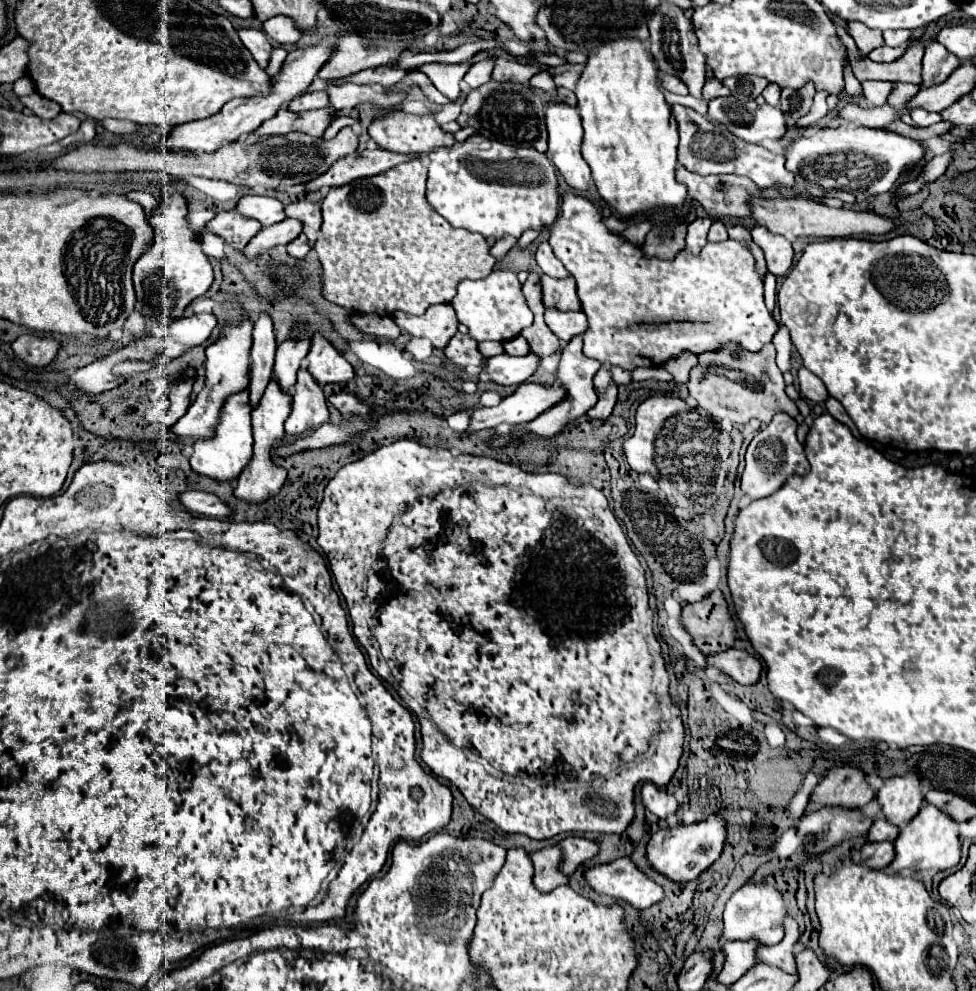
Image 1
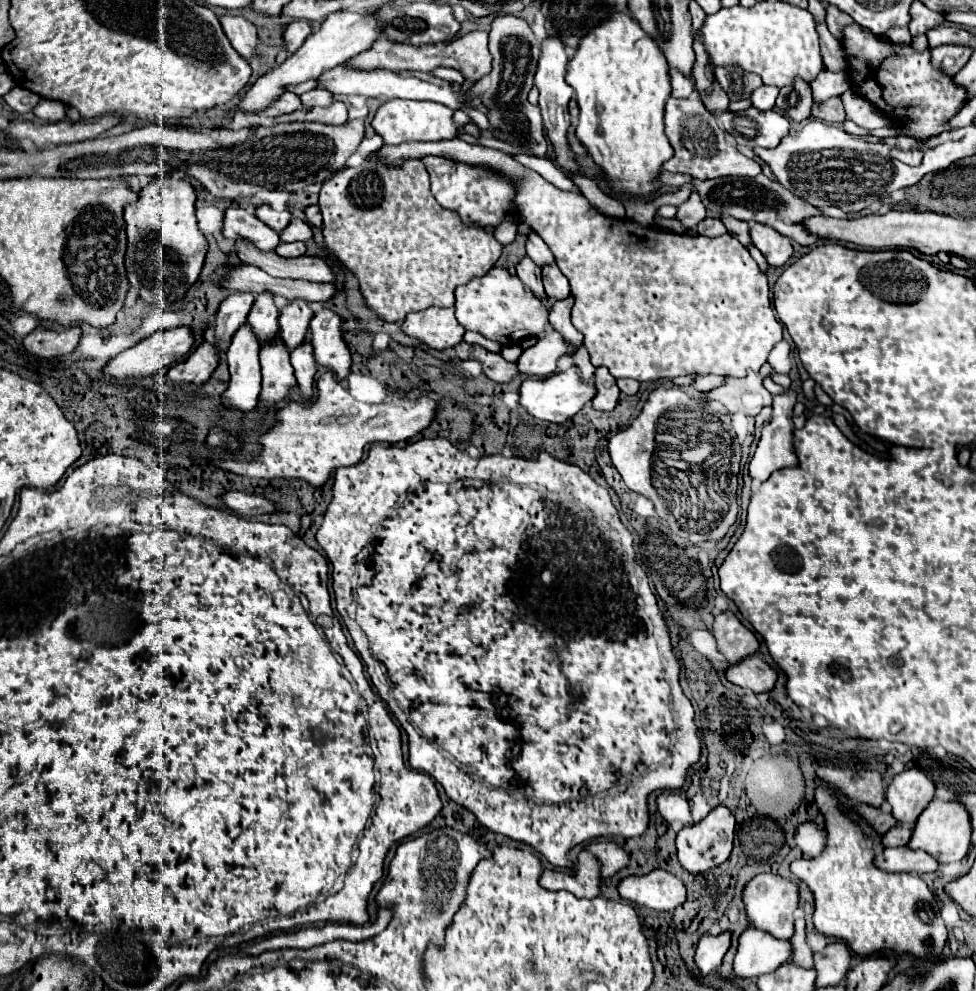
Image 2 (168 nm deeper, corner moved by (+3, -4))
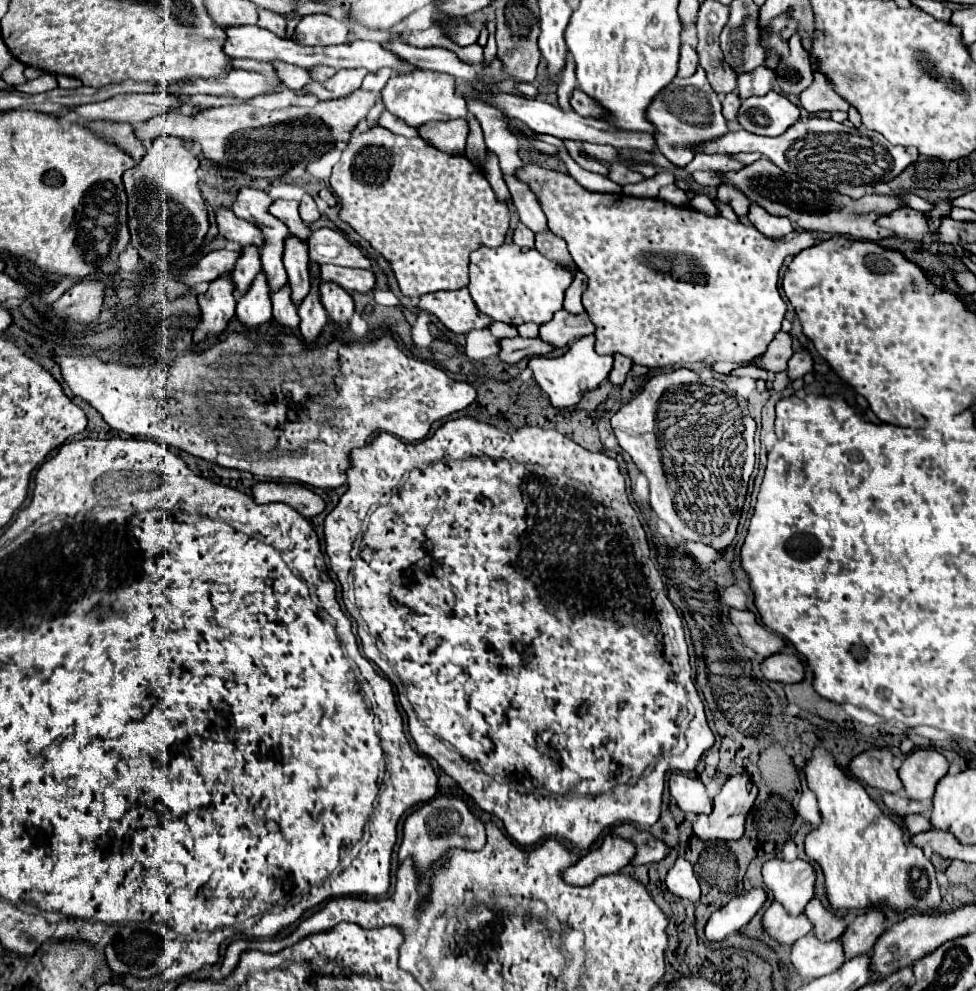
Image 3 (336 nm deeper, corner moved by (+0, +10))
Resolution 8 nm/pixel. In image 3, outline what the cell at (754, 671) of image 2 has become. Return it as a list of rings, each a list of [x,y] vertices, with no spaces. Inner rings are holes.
[[[777,654],[765,658],[761,670],[767,680],[775,680],[781,684],[797,684],[805,678],[805,666],[797,656],[789,654]]]

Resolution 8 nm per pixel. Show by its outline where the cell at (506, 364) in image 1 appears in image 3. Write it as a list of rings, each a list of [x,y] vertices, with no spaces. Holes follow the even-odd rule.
[[[559,310],[551,322],[541,326],[539,336],[545,338],[545,342],[553,342],[555,348],[563,348],[571,340],[593,332],[595,332],[595,324],[589,320],[587,312],[571,314],[567,310]]]

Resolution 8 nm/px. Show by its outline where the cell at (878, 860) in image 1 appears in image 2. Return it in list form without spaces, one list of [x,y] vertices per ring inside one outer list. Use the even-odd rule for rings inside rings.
[[[884,848],[882,854],[874,858],[874,866],[884,872],[934,872],[938,870],[938,862],[932,860],[922,850],[902,848]]]

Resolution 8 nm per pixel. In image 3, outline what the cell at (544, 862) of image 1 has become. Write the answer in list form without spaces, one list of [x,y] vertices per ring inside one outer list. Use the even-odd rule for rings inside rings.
[[[609,834],[609,836],[605,836],[605,840],[599,848],[591,850],[575,866],[565,870],[563,878],[565,878],[565,882],[569,882],[573,886],[575,884],[585,886],[599,876],[619,872],[633,860],[633,856],[635,856],[633,842],[629,842],[621,836]]]

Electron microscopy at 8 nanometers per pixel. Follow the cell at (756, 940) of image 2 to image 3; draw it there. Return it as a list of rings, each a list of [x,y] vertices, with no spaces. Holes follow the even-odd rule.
[[[773,902],[767,908],[763,922],[769,936],[779,944],[793,944],[797,938],[807,936],[813,930],[813,924],[809,918],[805,918],[805,914],[791,916],[779,902]]]

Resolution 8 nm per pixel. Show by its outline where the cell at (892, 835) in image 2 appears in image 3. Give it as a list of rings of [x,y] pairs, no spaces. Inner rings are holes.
[[[911,814],[911,816],[905,816],[905,826],[911,834],[921,834],[921,832],[927,832],[931,830],[931,822],[927,816],[923,814]]]

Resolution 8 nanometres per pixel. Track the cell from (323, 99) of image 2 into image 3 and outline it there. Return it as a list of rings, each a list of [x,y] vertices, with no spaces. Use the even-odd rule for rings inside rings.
[[[273,60],[271,64],[275,68],[277,78],[291,90],[301,90],[309,82],[309,74],[305,68],[299,68],[299,66],[293,66],[287,62],[279,62],[279,60]]]

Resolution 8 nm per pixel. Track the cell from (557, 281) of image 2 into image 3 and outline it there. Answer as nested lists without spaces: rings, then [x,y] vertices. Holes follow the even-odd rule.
[[[545,230],[535,236],[535,248],[541,254],[545,254],[547,258],[555,258],[561,264],[571,264],[569,268],[573,268],[573,260],[571,260],[571,254],[567,250],[565,240],[559,238],[557,234],[553,234],[551,230]]]

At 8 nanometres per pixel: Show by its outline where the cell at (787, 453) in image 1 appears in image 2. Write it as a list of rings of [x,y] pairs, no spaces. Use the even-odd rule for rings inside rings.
[[[786,390],[780,396],[774,396],[772,402],[772,420],[762,428],[762,436],[758,440],[756,452],[750,458],[748,464],[748,474],[754,482],[754,486],[766,482],[770,478],[772,472],[782,470],[782,468],[796,468],[798,466],[798,456],[794,452],[794,444],[792,444],[792,432],[794,432],[794,424],[792,424],[792,408],[796,404],[796,394],[792,390]]]

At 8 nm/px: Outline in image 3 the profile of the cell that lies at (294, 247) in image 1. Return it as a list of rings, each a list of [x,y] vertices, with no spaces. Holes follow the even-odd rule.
[[[289,236],[285,242],[285,254],[283,254],[285,270],[289,276],[289,286],[293,286],[293,302],[299,304],[305,294],[309,294],[309,272],[307,272],[307,246],[299,244],[297,238]]]

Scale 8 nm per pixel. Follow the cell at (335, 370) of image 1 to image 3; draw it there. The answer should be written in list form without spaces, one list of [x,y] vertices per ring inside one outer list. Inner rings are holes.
[[[323,282],[321,284],[321,302],[333,322],[337,322],[343,328],[349,324],[349,318],[353,314],[353,300],[347,290],[343,290],[335,282]]]

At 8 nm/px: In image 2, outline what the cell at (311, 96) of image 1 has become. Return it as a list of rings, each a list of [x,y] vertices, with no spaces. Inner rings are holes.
[[[286,92],[286,96],[280,96],[270,108],[266,108],[266,112],[262,112],[264,116],[270,116],[270,118],[276,118],[276,116],[282,116],[282,114],[290,114],[290,112],[296,112],[304,108],[302,100],[298,94],[294,92]]]

